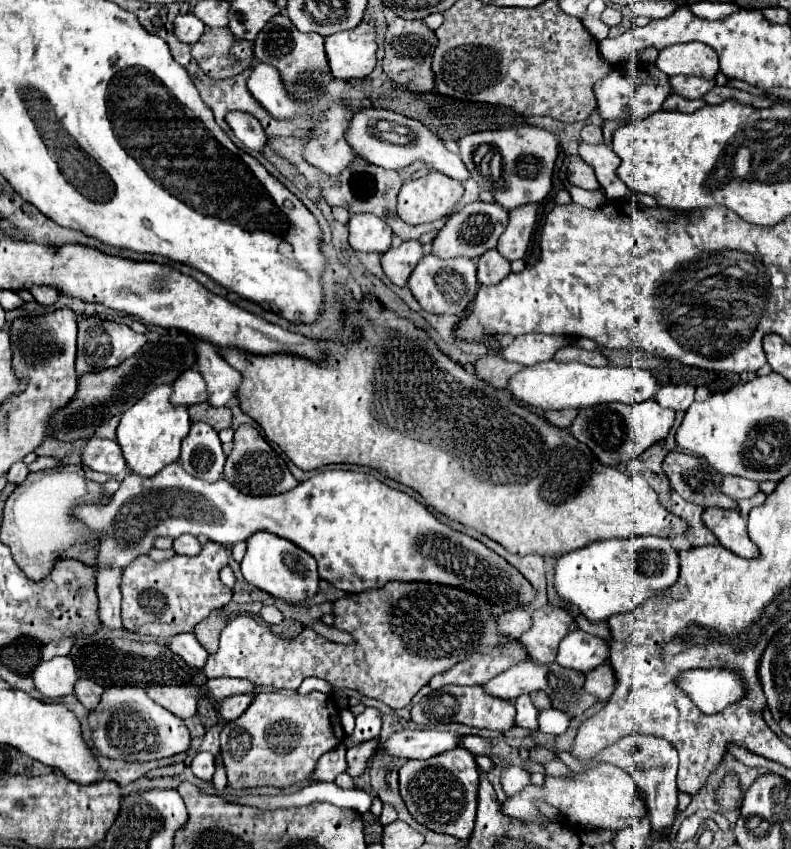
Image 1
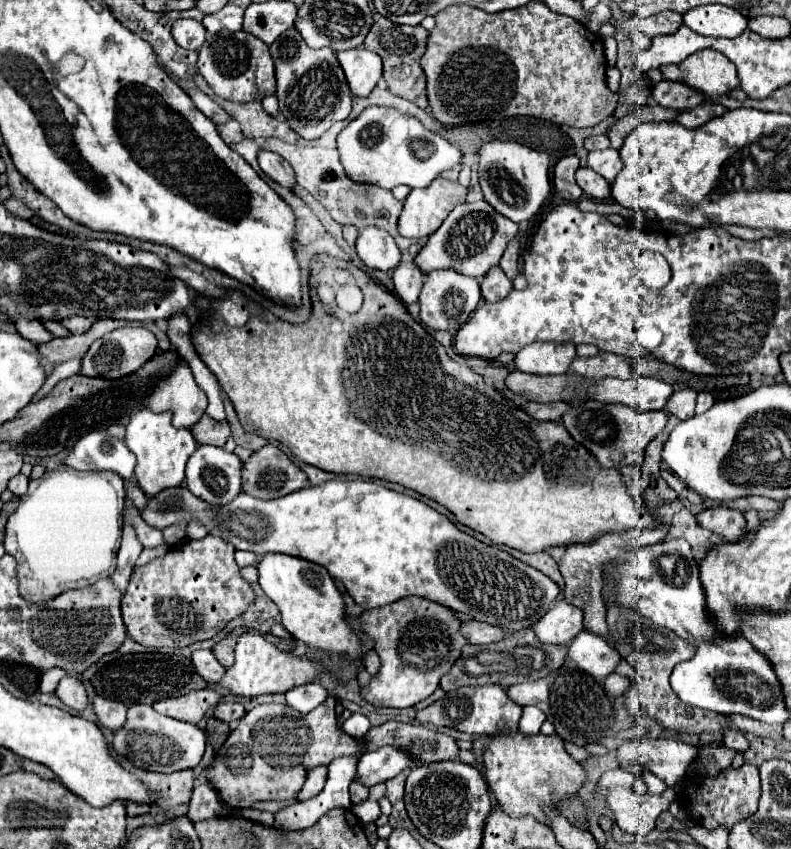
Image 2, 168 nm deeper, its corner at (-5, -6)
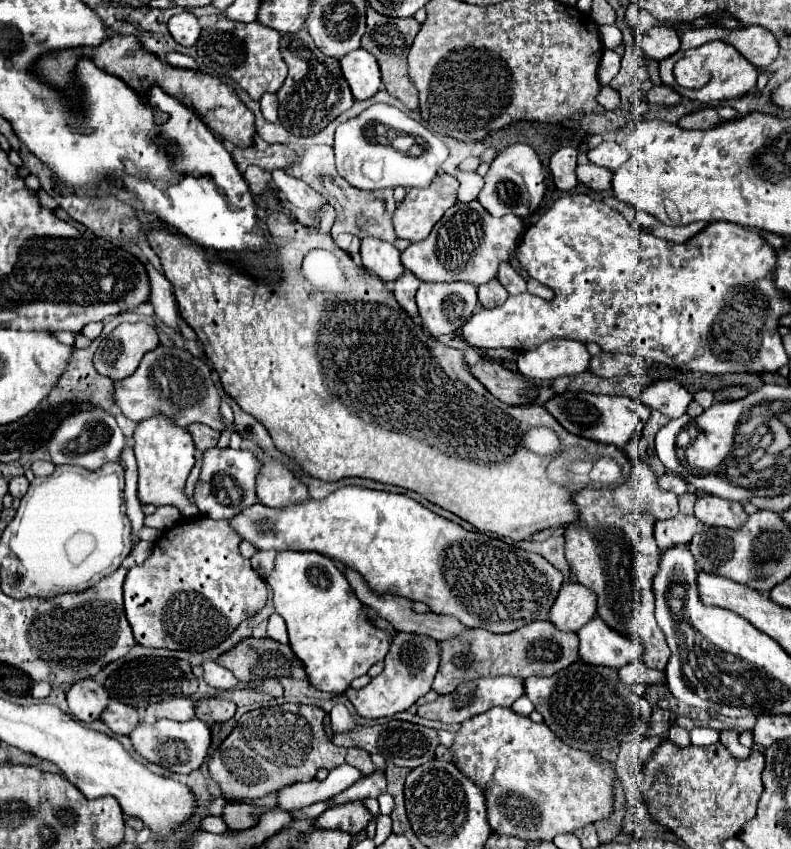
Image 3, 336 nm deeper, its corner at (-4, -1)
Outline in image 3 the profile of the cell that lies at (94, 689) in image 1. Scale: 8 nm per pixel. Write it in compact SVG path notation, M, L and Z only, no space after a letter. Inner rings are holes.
M112 699L110 705L106 707L106 713L102 713L102 721L108 725L108 729L112 733L130 735L134 725L140 723L140 717L138 717L138 711L134 707Z

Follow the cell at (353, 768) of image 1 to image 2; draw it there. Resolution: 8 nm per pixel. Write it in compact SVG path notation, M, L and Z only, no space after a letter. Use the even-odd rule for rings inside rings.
M357 780L351 782L349 792L351 792L351 802L353 802L353 804L357 804L357 802L361 802L361 800L367 800L367 796L369 796L369 788L367 788L365 784L357 782Z

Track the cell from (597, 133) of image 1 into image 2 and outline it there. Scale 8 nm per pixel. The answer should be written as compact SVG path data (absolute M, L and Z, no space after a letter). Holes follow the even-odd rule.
M589 136L585 140L585 148L591 152L591 150L603 150L603 148L609 148L609 138L607 136Z

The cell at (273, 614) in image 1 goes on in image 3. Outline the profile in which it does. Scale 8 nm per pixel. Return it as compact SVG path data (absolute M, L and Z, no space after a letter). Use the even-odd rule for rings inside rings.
M274 613L270 615L270 621L268 621L268 637L278 641L278 643L288 643L288 633L286 633L286 625L284 625L284 619Z

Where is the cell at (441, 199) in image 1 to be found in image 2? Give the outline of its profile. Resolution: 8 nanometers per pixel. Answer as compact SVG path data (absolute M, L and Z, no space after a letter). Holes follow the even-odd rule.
M435 178L427 188L413 188L399 218L399 234L415 240L431 236L449 212L465 200L467 188L445 178Z

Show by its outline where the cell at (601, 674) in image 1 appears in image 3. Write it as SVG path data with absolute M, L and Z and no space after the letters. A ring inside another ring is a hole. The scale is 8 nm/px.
M640 659L624 665L622 669L618 669L618 673L620 673L620 677L622 677L622 681L624 681L626 685L642 683L642 685L646 685L646 687L656 685L658 681L662 683L662 677L666 677L666 675L662 675L662 671L646 667L644 661L640 661Z

